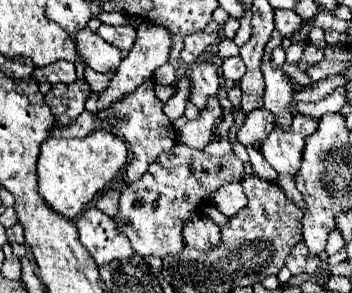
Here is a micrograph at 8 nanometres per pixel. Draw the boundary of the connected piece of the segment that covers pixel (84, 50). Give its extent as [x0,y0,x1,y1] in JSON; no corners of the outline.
[75,28,121,74]

